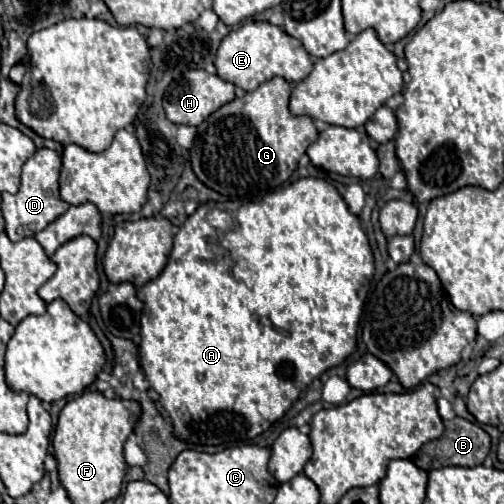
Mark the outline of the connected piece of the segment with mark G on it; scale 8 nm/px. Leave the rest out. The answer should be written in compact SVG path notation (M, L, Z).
M276 76L264 84L260 84L256 90L248 92L242 98L234 98L232 102L218 108L214 114L210 114L200 126L198 136L194 140L194 146L190 148L190 162L194 174L212 190L226 194L230 200L238 202L258 202L268 192L274 192L280 188L296 170L300 156L306 152L306 148L318 138L318 130L314 126L314 120L310 116L292 116L288 110L292 86L284 78Z

